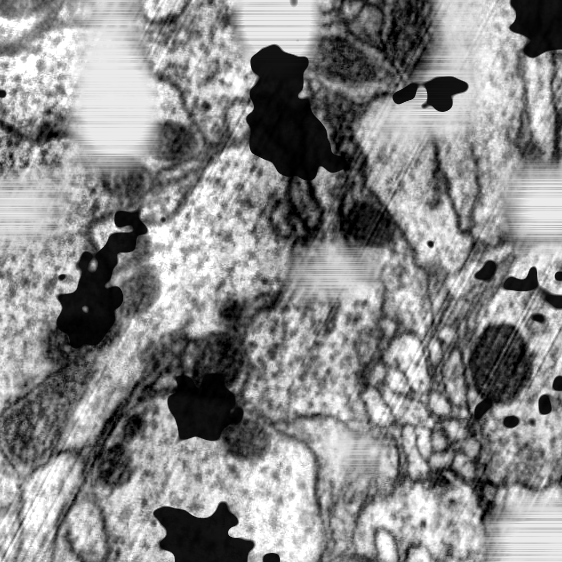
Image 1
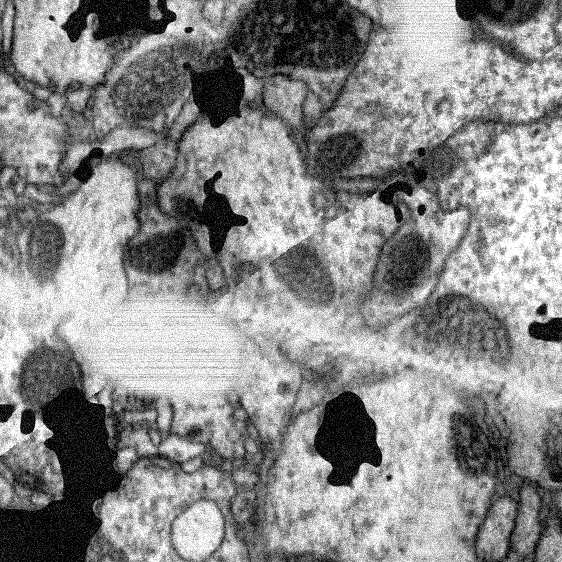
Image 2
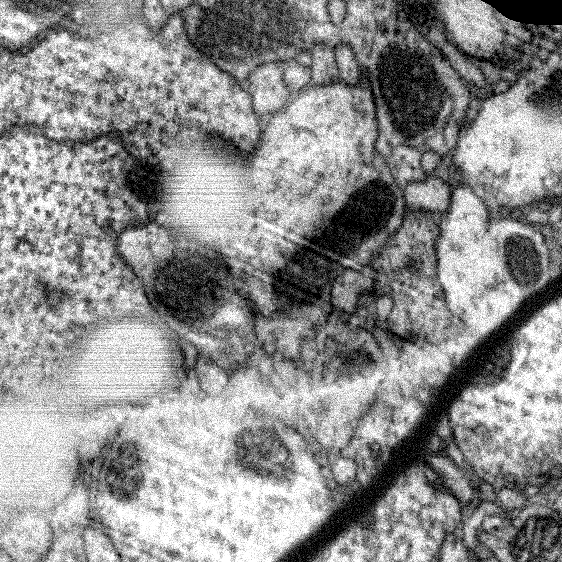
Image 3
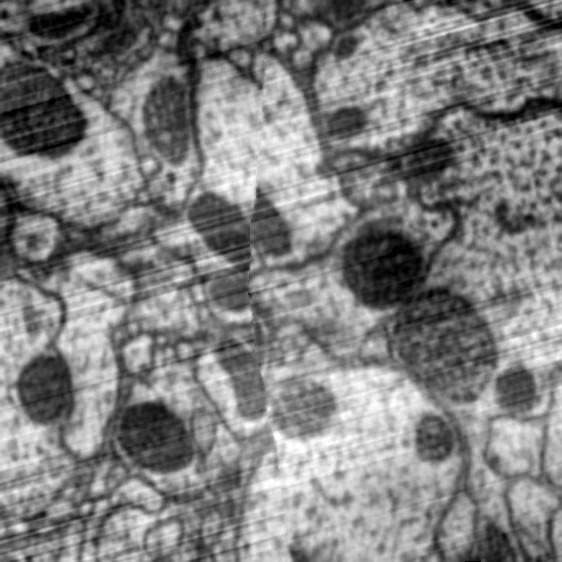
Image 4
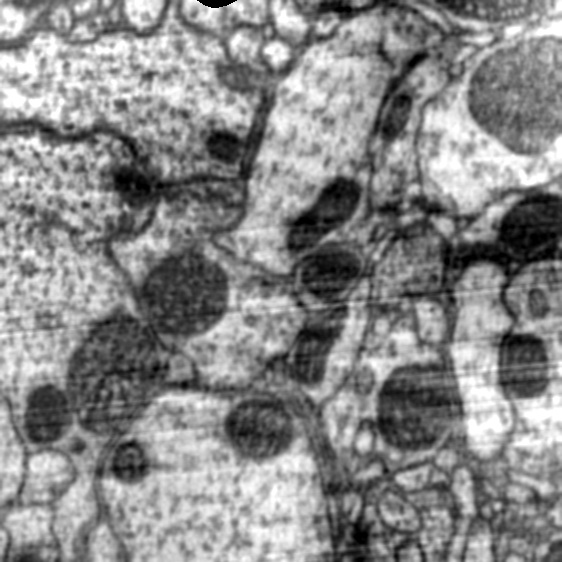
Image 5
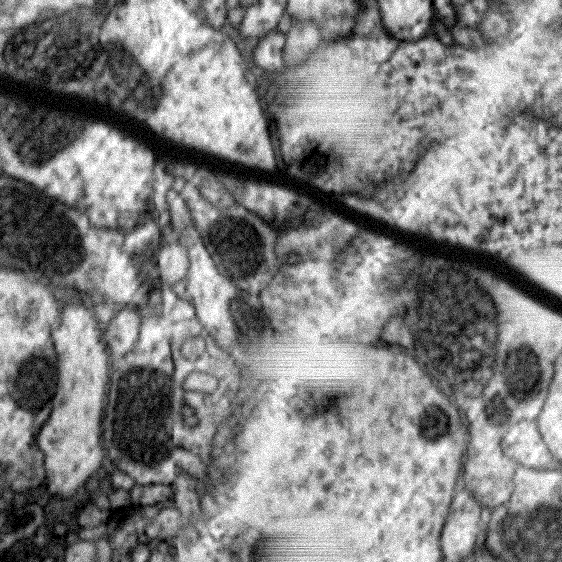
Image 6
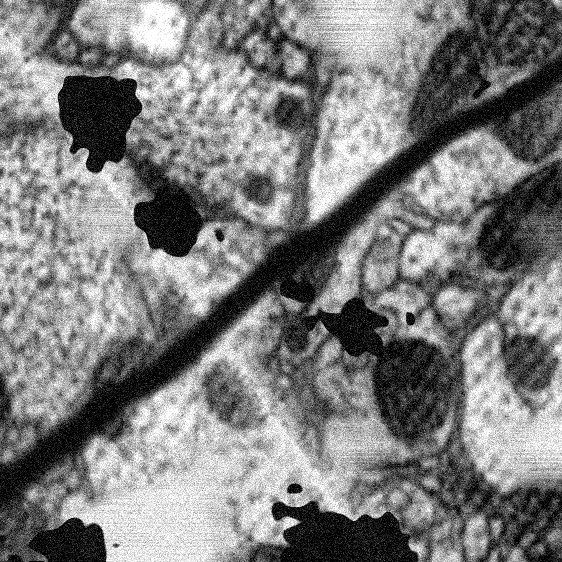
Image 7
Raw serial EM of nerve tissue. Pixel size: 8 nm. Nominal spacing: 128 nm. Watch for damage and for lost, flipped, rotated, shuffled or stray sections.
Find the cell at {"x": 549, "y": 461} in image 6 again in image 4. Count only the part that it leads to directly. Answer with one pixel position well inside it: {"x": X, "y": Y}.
{"x": 515, "y": 449}

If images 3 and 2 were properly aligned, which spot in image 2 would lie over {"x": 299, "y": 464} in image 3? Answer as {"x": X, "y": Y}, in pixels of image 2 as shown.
{"x": 301, "y": 433}

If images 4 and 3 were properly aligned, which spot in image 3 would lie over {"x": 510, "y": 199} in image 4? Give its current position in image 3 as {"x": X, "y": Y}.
{"x": 65, "y": 226}

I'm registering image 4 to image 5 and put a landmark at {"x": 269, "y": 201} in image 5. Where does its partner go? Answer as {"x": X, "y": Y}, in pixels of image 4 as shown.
{"x": 290, "y": 178}

